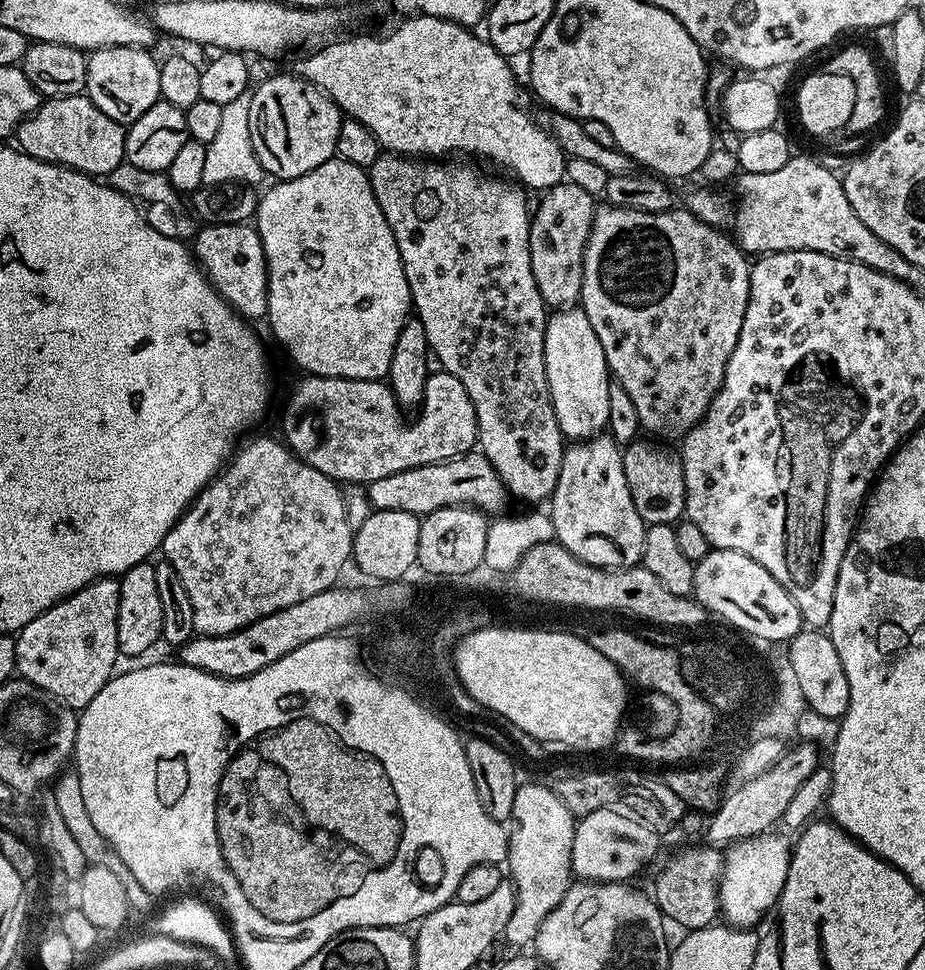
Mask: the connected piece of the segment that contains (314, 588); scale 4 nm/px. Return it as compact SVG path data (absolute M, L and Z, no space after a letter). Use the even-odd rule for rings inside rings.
M264 436L261 440L252 440L248 445L241 447L217 472L207 488L203 488L192 505L184 511L180 521L168 531L162 545L163 559L174 570L178 570L178 578L182 578L182 586L186 586L186 594L190 594L190 606L194 606L194 626L201 636L225 636L231 632L242 630L258 618L266 618L266 614L274 614L278 610L286 610L286 606L294 606L294 602L302 602L302 598L310 598L313 594L322 594L322 590L333 587L352 555L352 538L354 524L348 521L348 508L344 505L344 496L340 493L341 485L331 480L322 470L314 470L306 462L302 462L287 443L279 439L271 440Z

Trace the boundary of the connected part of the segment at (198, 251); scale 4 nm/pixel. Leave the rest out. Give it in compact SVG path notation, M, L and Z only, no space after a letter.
M251 223L243 224L204 224L197 234L196 241L191 241L190 251L196 257L197 264L212 283L218 295L236 311L245 321L263 321L268 315L268 271L266 254L262 250L262 238Z

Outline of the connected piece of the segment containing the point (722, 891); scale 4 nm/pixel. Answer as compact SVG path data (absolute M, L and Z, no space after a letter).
M777 834L754 836L727 845L722 859L724 869L720 872L718 885L718 912L725 916L734 928L755 929L756 923L777 907L786 882L788 867L792 861L793 845L790 840Z

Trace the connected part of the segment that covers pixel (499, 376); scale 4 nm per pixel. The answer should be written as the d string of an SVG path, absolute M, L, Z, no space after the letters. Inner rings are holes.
M382 154L367 169L368 180L372 184L374 190L374 198L378 198L378 206L382 206L382 214L386 214L386 222L390 222L390 230L394 230L394 242L398 242L398 254L402 258L402 266L406 274L406 282L410 286L410 294L412 295L412 307L415 315L422 322L422 326L426 326L426 338L428 346L433 357L440 359L439 367L443 371L449 372L454 378L458 378L458 382L462 382L462 386L466 390L466 394L470 394L470 402L474 406L474 414L476 415L476 435L478 437L479 451L483 452L484 457L494 466L496 473L502 478L505 488L513 497L517 496L520 500L544 500L547 501L551 497L554 486L558 482L558 470L562 470L562 458L564 457L564 449L566 447L566 438L561 434L558 426L558 418L554 414L554 406L550 398L550 390L546 382L546 362L544 361L544 335L546 334L546 326L548 325L549 309L544 303L542 294L538 294L538 282L534 282L534 270L530 270L530 204L528 208L528 200L525 189L519 183L507 182L508 184L500 184L500 180L496 176L483 176L476 168L471 168L471 163L460 162L464 164L452 164L456 162L441 162L436 158L413 158L410 156L401 156L399 154Z

